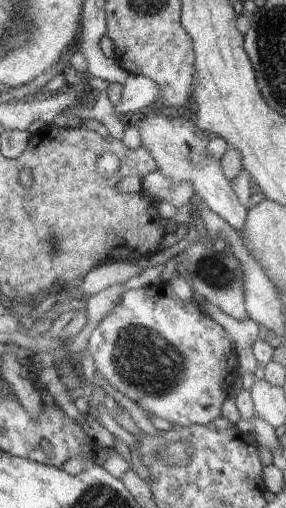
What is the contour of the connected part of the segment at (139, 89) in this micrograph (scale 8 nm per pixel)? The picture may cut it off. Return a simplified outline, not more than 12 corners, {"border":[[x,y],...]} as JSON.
{"border":[[129,75],[116,115],[132,119],[155,107],[158,86],[143,75]]}

